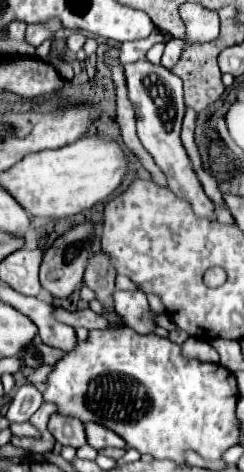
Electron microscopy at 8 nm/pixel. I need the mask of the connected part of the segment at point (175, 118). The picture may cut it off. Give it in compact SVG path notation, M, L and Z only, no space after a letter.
M149 60L125 64L125 76L127 76L129 98L135 104L139 140L147 148L147 152L155 158L155 162L163 170L163 174L167 176L169 190L173 190L173 194L177 194L179 198L185 198L193 206L193 212L197 216L217 220L215 204L203 192L201 182L197 180L197 174L193 172L193 168L189 164L189 156L181 144L181 138L179 138L181 122L185 116L181 78L177 78L171 70L167 70L159 64L151 64Z

